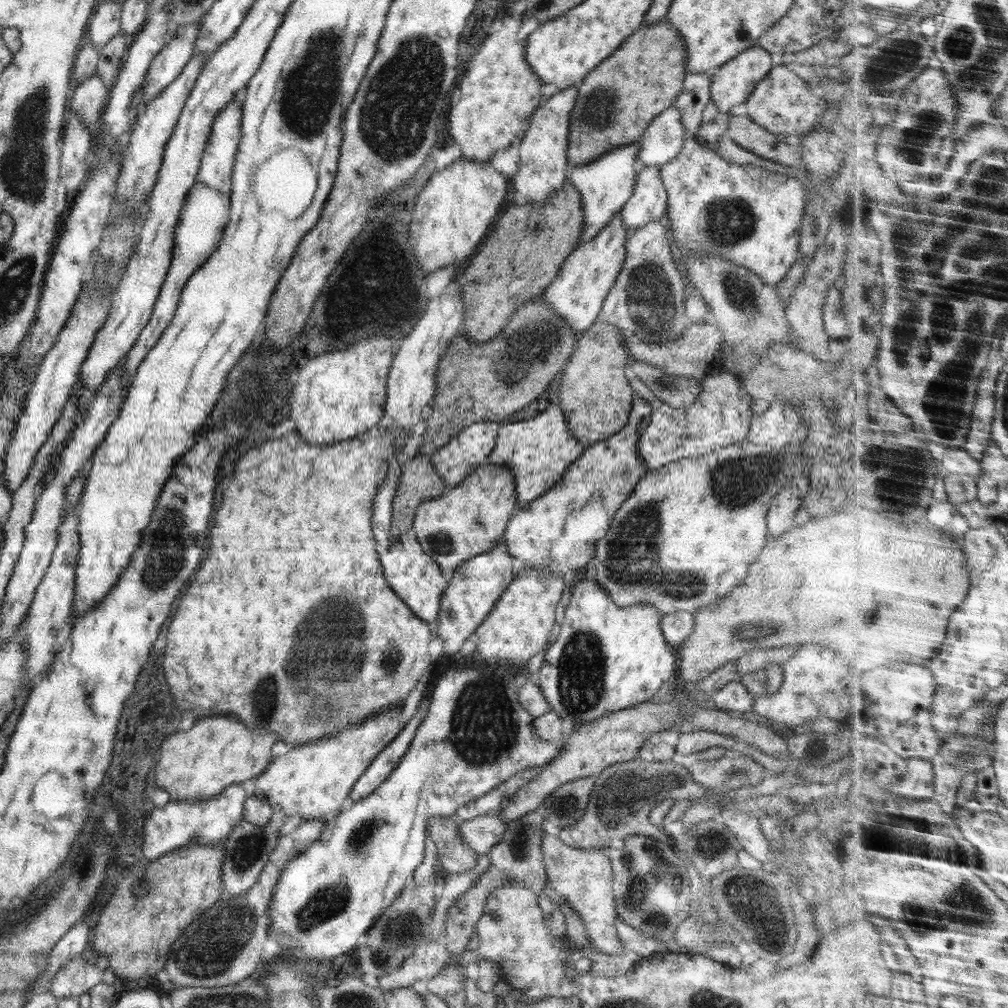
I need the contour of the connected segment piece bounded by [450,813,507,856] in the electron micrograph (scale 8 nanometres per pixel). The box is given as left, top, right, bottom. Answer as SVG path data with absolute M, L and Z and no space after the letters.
M455 813L450 820L458 826L458 834L464 840L464 844L478 856L489 854L490 850L502 841L502 835L507 828L498 815L462 820Z

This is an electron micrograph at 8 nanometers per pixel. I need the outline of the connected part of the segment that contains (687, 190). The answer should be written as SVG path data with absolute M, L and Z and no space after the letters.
M686 136L684 139L683 145L682 145L682 152L678 154L677 158L674 158L674 160L667 162L665 165L662 165L659 168L659 175L662 179L664 188L667 192L668 202L667 202L667 212L666 216L663 219L668 227L670 228L670 231L673 235L673 245L676 246L678 250L680 250L683 254L683 260L684 255L691 254L691 252L699 252L699 254L715 254L716 256L725 256L728 260L731 260L734 264L738 264L740 266L744 266L748 269L750 269L754 274L757 274L761 279L762 282L765 282L767 285L776 286L779 282L782 282L784 280L784 277L788 274L788 271L791 269L791 266L795 263L795 261L798 259L799 254L799 228L801 227L801 220L803 219L805 208L807 205L807 202L809 201L809 196L807 195L807 190L805 189L805 184L796 177L792 176L786 176L785 174L780 174L779 172L772 172L771 170L766 170L765 168L762 168L760 166L752 166L752 165L738 165L738 164L732 164L731 162L726 162L720 156L717 156L712 149L706 148L705 146L702 146L694 136Z

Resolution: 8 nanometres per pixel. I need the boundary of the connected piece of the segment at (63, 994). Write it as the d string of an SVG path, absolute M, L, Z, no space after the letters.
M77 956L62 966L49 983L48 990L54 995L54 998L77 1000L90 988L98 985L104 971L93 968L91 961L94 959L86 962Z

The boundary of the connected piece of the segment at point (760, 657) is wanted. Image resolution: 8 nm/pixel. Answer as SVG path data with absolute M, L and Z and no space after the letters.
M800 645L781 646L780 648L758 648L746 652L737 660L738 680L743 674L758 671L768 664L784 666Z

